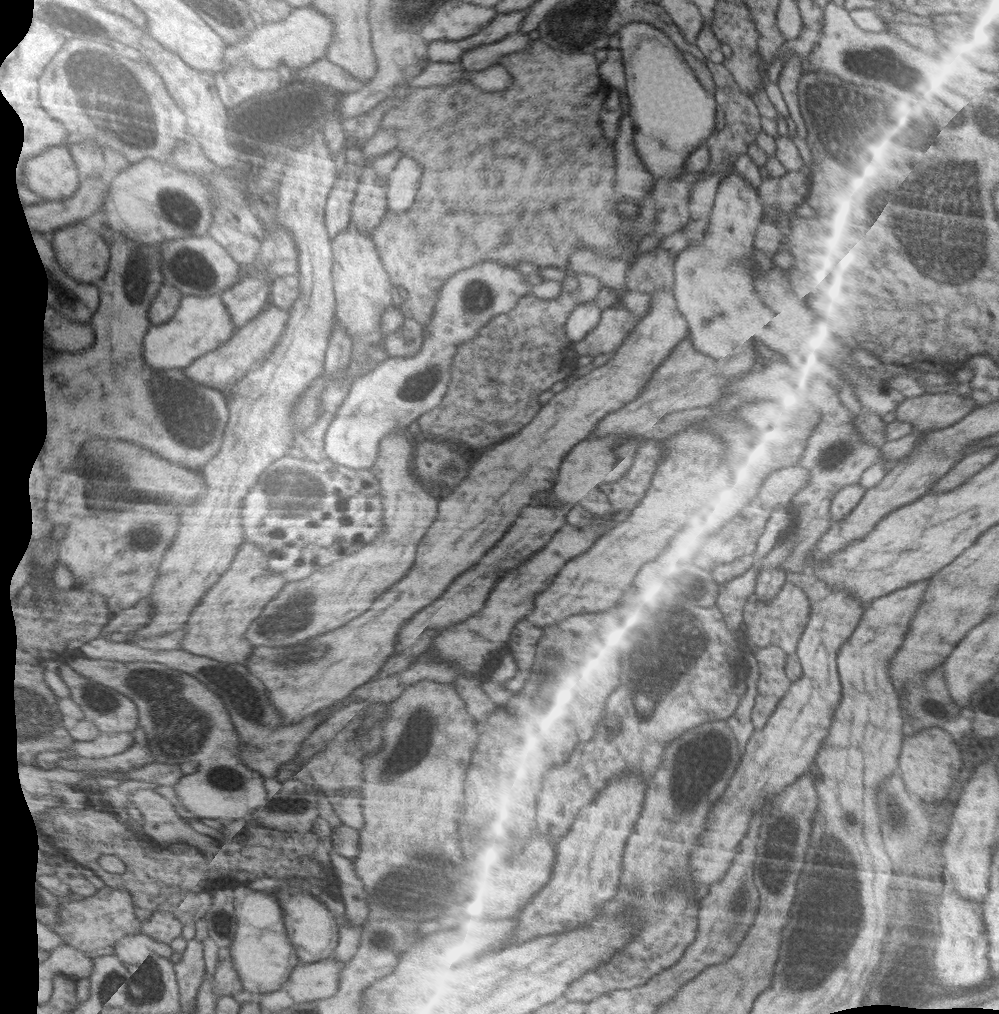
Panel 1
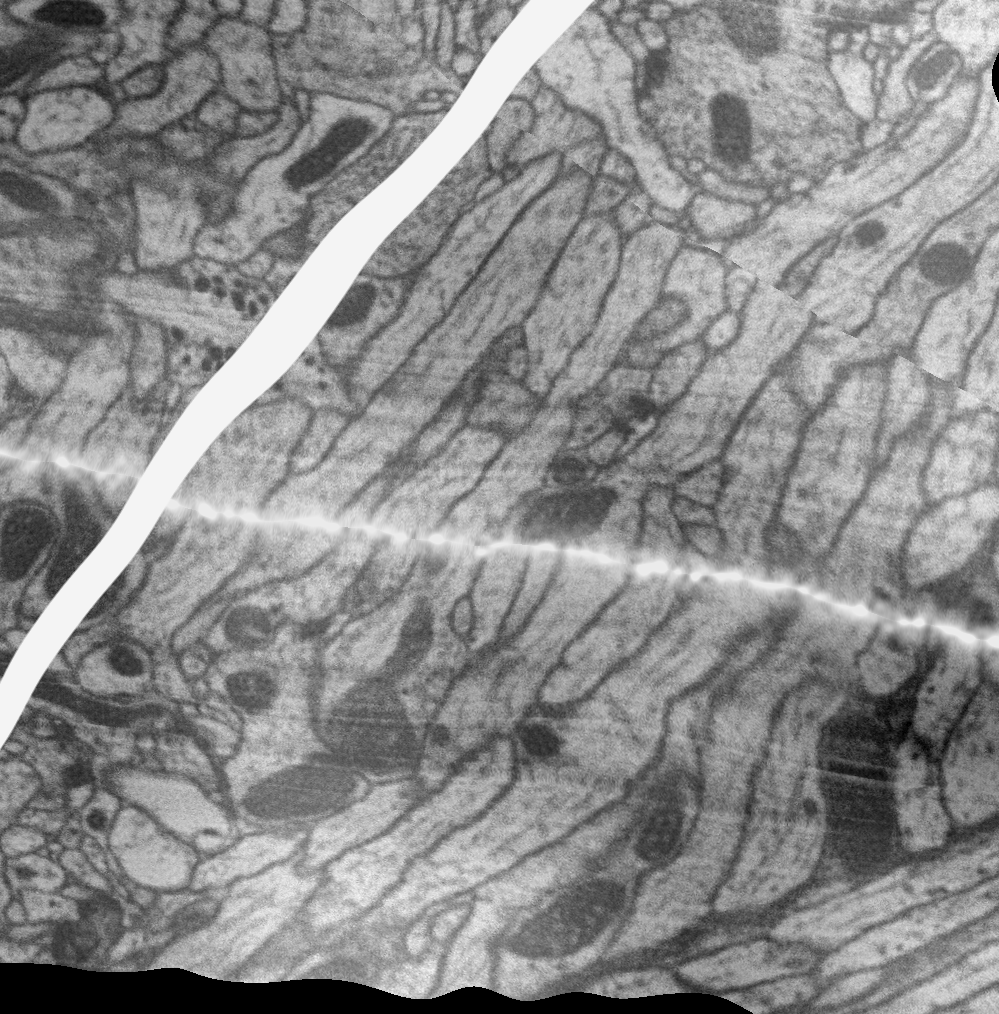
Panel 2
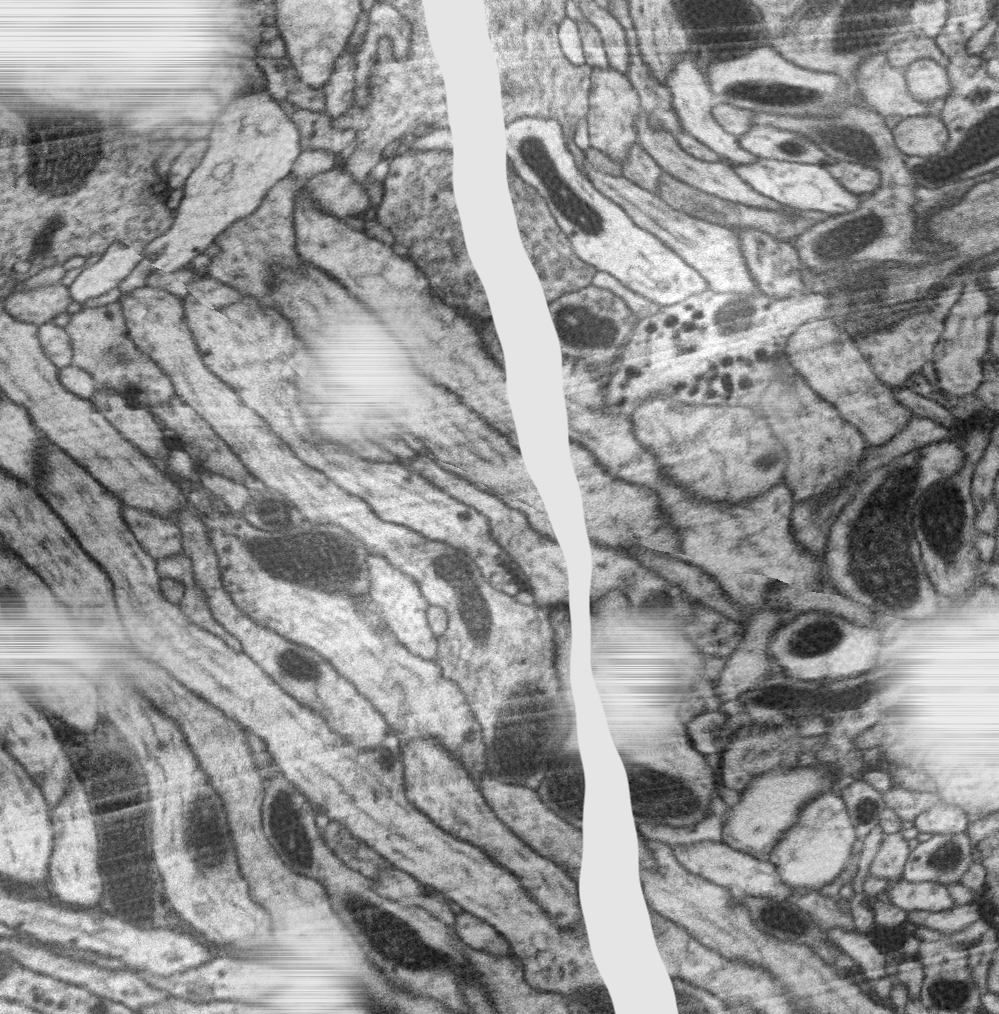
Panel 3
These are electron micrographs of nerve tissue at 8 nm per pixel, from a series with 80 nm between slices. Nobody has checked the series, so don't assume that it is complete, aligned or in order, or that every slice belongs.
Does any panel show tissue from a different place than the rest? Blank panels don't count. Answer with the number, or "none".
none

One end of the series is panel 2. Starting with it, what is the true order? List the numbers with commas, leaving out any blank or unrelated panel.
2, 3, 1

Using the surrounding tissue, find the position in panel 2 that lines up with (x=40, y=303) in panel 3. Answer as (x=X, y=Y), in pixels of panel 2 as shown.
(x=724, y=211)

